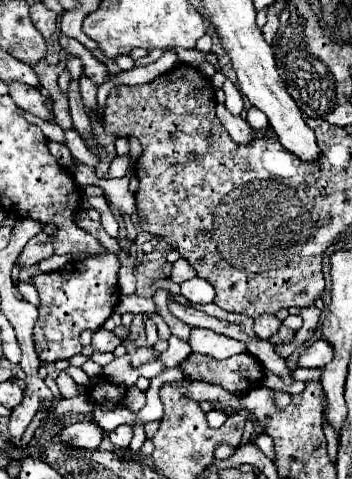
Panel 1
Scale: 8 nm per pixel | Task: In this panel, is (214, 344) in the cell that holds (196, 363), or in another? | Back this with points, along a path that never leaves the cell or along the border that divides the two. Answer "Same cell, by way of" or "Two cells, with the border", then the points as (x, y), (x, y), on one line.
Two cells, with the border (193, 353), (206, 354), (211, 358), (215, 358), (215, 360), (224, 360), (233, 357), (237, 354), (248, 353)

